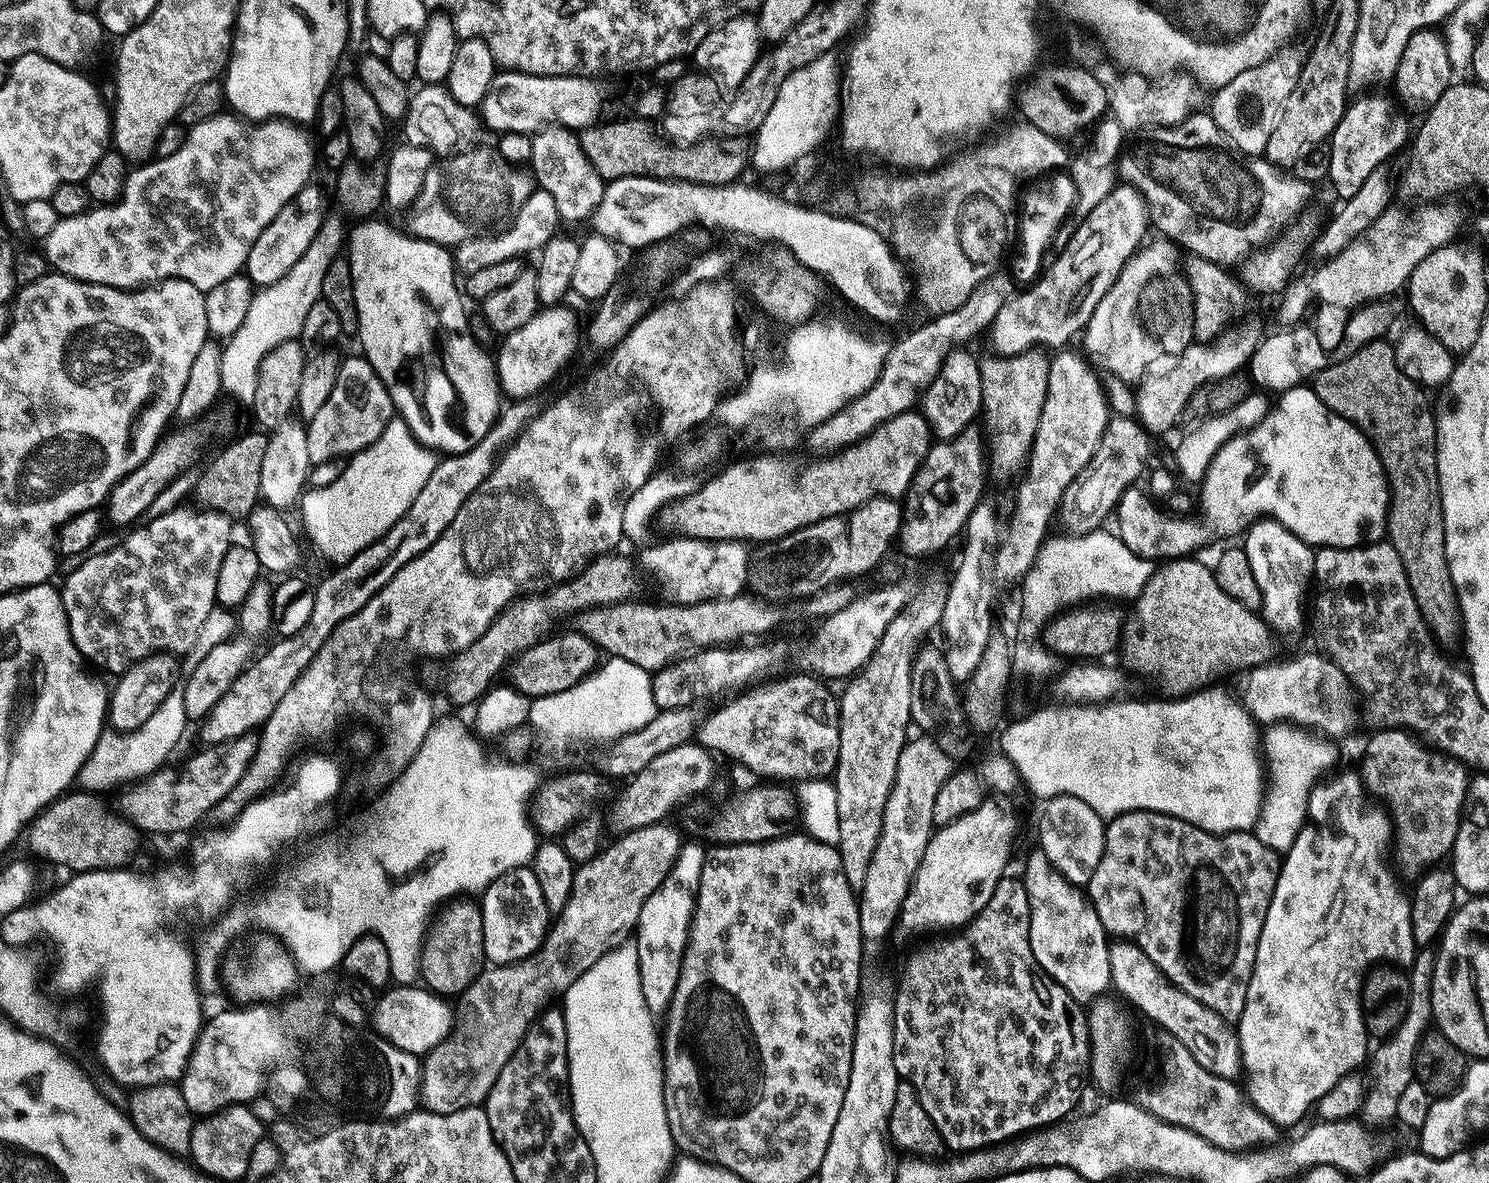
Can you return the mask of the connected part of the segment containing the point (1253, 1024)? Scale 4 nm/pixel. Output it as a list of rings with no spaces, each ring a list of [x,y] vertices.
[[[1355,771],[1344,772],[1341,774],[1341,776],[1335,776],[1336,775],[1333,775],[1330,778],[1333,778],[1333,780],[1328,782],[1326,780],[1325,782],[1317,784],[1316,787],[1313,788],[1312,794],[1308,799],[1308,818],[1304,821],[1304,825],[1298,834],[1298,838],[1294,838],[1294,842],[1290,847],[1288,847],[1287,853],[1283,857],[1282,863],[1280,864],[1280,877],[1274,886],[1274,898],[1270,898],[1270,910],[1266,910],[1266,922],[1262,926],[1262,934],[1258,938],[1258,951],[1256,951],[1256,957],[1254,958],[1254,970],[1252,971],[1252,977],[1250,978],[1250,986],[1246,990],[1246,1006],[1242,1010],[1242,1014],[1240,1015],[1240,1019],[1238,1021],[1238,1035],[1240,1038],[1240,1062],[1243,1071],[1246,1073],[1246,1076],[1248,1072],[1248,1086],[1246,1085],[1247,1098],[1252,1106],[1256,1107],[1259,1112],[1261,1112],[1266,1118],[1270,1119],[1280,1128],[1285,1128],[1285,1126],[1298,1123],[1305,1116],[1306,1112],[1310,1111],[1311,1108],[1313,1111],[1314,1106],[1319,1105],[1321,1098],[1327,1092],[1329,1092],[1331,1088],[1343,1078],[1343,1076],[1357,1071],[1357,1069],[1361,1067],[1359,1064],[1362,1063],[1363,1060],[1365,1063],[1365,1061],[1369,1059],[1370,1047],[1368,1048],[1368,1042],[1370,1042],[1370,1035],[1367,1029],[1364,1027],[1363,1014],[1360,1010],[1358,1010],[1358,997],[1361,995],[1361,988],[1364,984],[1365,973],[1368,972],[1368,970],[1373,966],[1379,965],[1381,962],[1400,962],[1398,960],[1402,959],[1403,956],[1406,962],[1405,965],[1411,966],[1416,963],[1416,958],[1418,955],[1418,945],[1414,942],[1412,923],[1410,922],[1410,910],[1412,909],[1412,905],[1410,903],[1409,897],[1406,895],[1406,892],[1403,892],[1403,890],[1400,889],[1398,885],[1396,885],[1397,877],[1394,875],[1393,869],[1391,867],[1388,869],[1387,866],[1384,865],[1384,852],[1386,856],[1385,844],[1389,841],[1391,835],[1389,817],[1385,815],[1383,811],[1380,811],[1380,813],[1375,812],[1375,810],[1372,808],[1368,808],[1369,801],[1366,799],[1364,784],[1361,782],[1359,775],[1357,775]]]

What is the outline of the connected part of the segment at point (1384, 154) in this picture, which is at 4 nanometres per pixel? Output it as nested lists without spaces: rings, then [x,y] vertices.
[[[1366,94],[1362,100],[1349,103],[1330,137],[1332,149],[1328,152],[1328,180],[1344,202],[1358,193],[1376,167],[1387,165],[1391,156],[1410,140],[1409,117],[1391,99],[1388,101],[1384,96],[1372,95],[1376,94]]]

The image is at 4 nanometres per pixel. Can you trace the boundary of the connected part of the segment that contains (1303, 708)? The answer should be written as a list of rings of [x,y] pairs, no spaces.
[[[1316,650],[1306,653],[1305,656],[1286,660],[1282,664],[1276,663],[1262,664],[1247,673],[1248,685],[1244,688],[1242,703],[1252,719],[1266,726],[1275,722],[1295,722],[1297,725],[1319,730],[1330,738],[1346,735],[1348,727],[1352,724],[1352,712],[1354,716],[1354,690],[1342,674],[1342,670],[1338,670],[1336,663]]]

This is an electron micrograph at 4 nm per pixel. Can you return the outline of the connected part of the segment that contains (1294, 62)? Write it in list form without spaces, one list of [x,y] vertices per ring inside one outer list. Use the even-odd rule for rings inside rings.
[[[1284,52],[1262,62],[1261,65],[1250,66],[1250,70],[1244,70],[1242,74],[1238,74],[1238,78],[1233,78],[1231,82],[1227,82],[1226,86],[1215,89],[1211,93],[1210,113],[1214,122],[1218,124],[1220,134],[1228,136],[1230,142],[1234,142],[1234,146],[1242,150],[1247,157],[1264,156],[1266,142],[1270,142],[1270,134],[1274,134],[1274,126],[1278,126],[1278,118],[1282,118],[1286,98],[1290,98],[1290,93],[1294,91],[1294,86],[1298,82],[1302,60],[1299,55],[1296,57],[1290,53]]]

